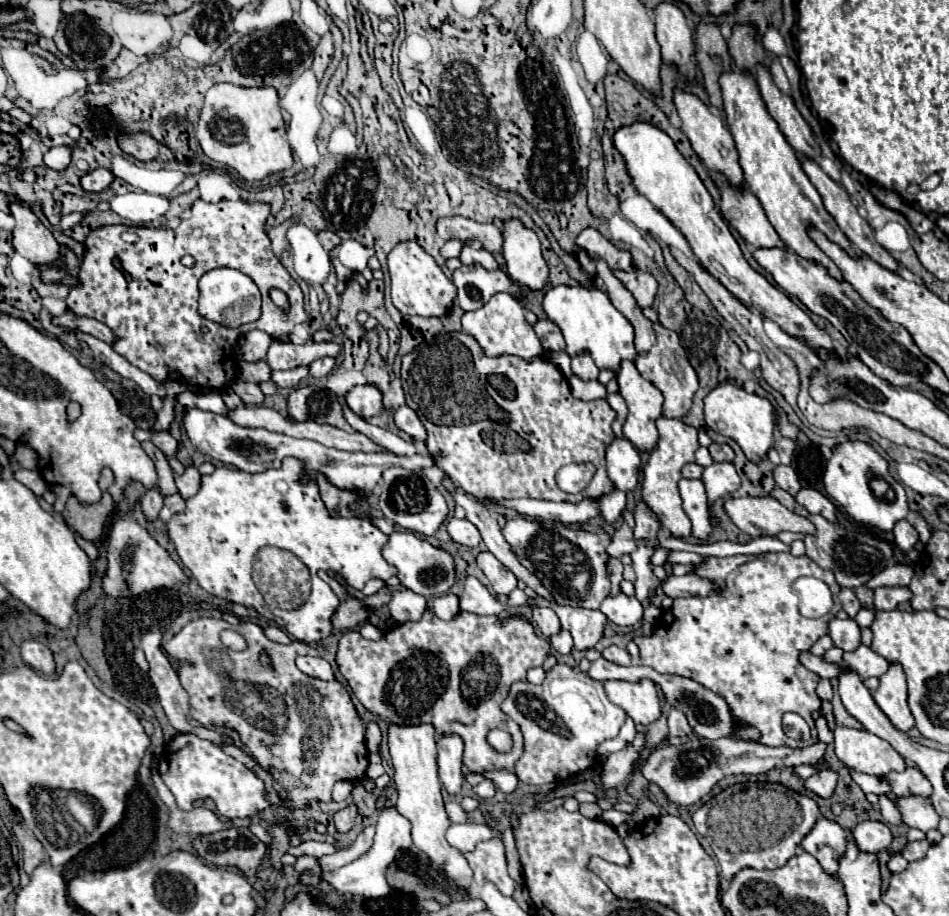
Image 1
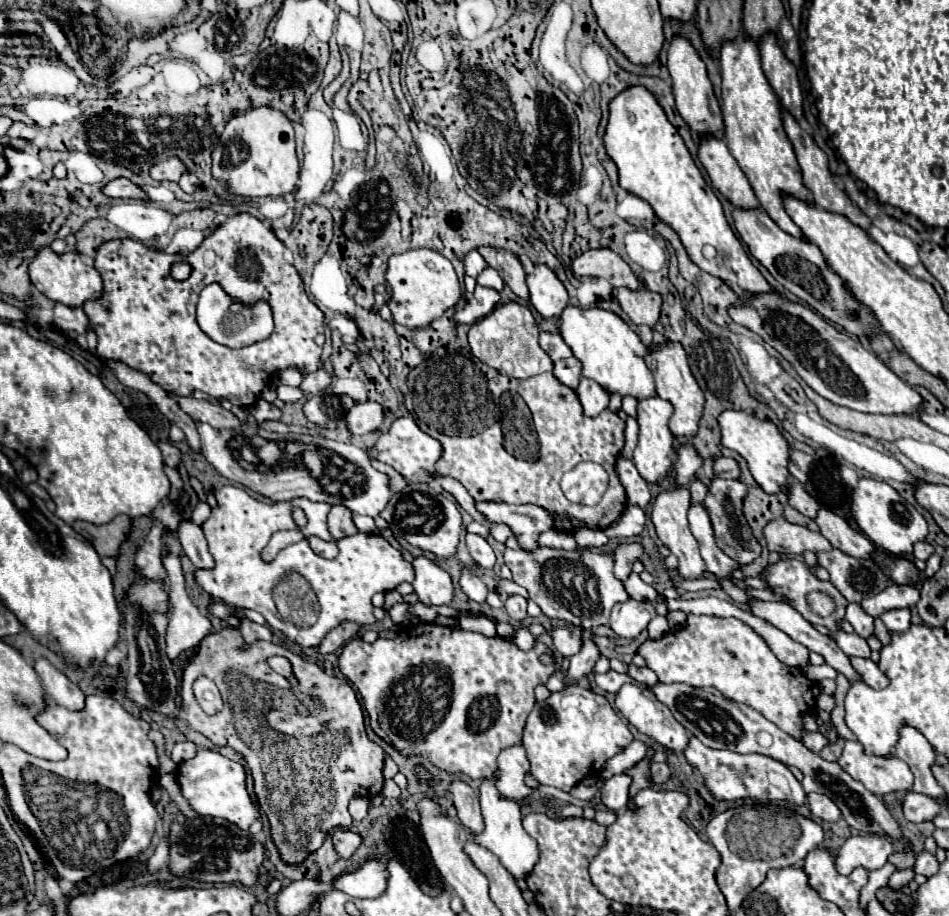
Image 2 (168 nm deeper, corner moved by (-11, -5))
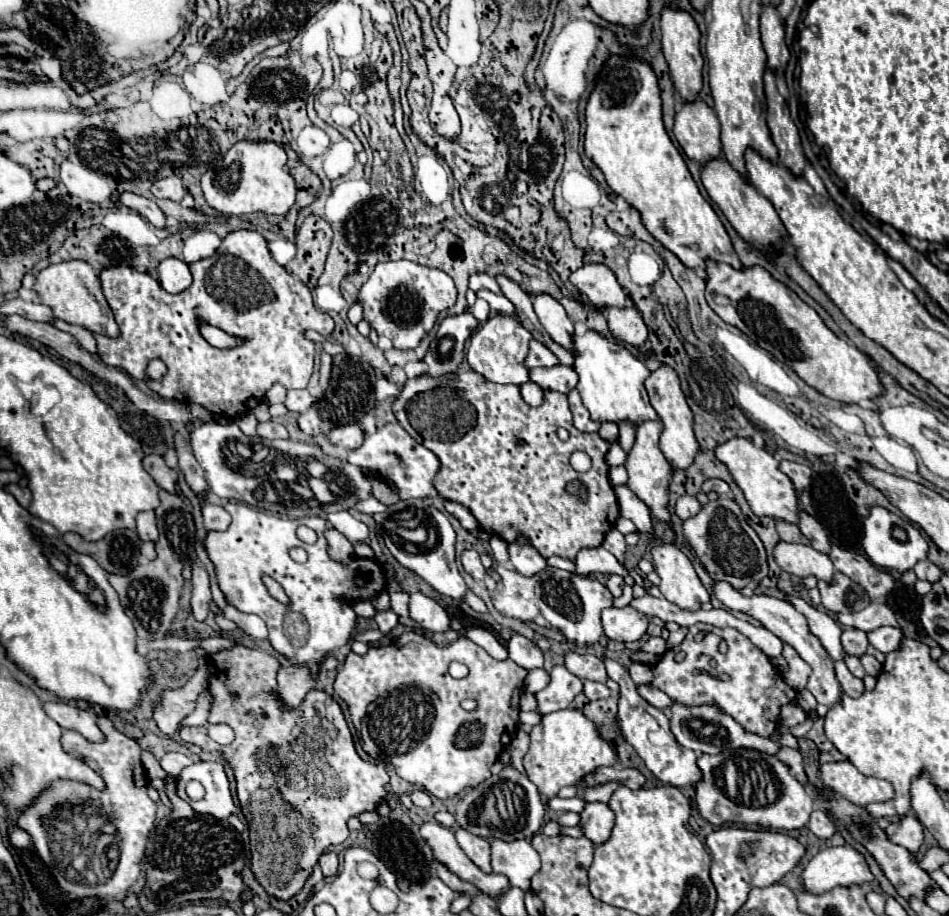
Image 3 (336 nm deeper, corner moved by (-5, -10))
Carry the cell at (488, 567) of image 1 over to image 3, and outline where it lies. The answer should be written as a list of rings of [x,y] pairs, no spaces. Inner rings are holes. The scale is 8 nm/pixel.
[[[513,631],[511,639],[507,641],[507,653],[509,653],[511,661],[515,661],[517,665],[521,665],[521,667],[525,667],[529,671],[537,669],[537,667],[543,667],[541,649],[533,641],[529,641],[521,633],[517,633],[517,631]]]

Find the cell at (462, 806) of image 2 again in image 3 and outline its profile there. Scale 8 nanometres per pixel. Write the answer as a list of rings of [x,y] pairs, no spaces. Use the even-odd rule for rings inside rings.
[[[455,825],[455,837],[457,843],[461,845],[461,849],[467,853],[467,857],[483,871],[491,871],[489,865],[489,843],[483,837],[477,837],[475,833],[469,833],[467,829],[461,829],[459,825]]]

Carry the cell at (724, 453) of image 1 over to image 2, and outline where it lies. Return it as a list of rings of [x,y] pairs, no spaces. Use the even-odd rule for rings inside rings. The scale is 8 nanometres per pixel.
[[[719,458],[713,464],[713,472],[717,478],[729,478],[729,480],[739,480],[739,466],[733,458]]]

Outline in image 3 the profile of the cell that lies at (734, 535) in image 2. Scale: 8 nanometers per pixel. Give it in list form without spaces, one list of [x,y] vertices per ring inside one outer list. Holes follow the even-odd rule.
[[[719,497],[715,501],[709,501],[695,517],[683,521],[683,535],[695,549],[711,579],[723,579],[729,581],[735,589],[743,589],[747,585],[755,587],[757,581],[763,579],[769,571],[763,543],[749,527],[739,505],[733,499]]]

